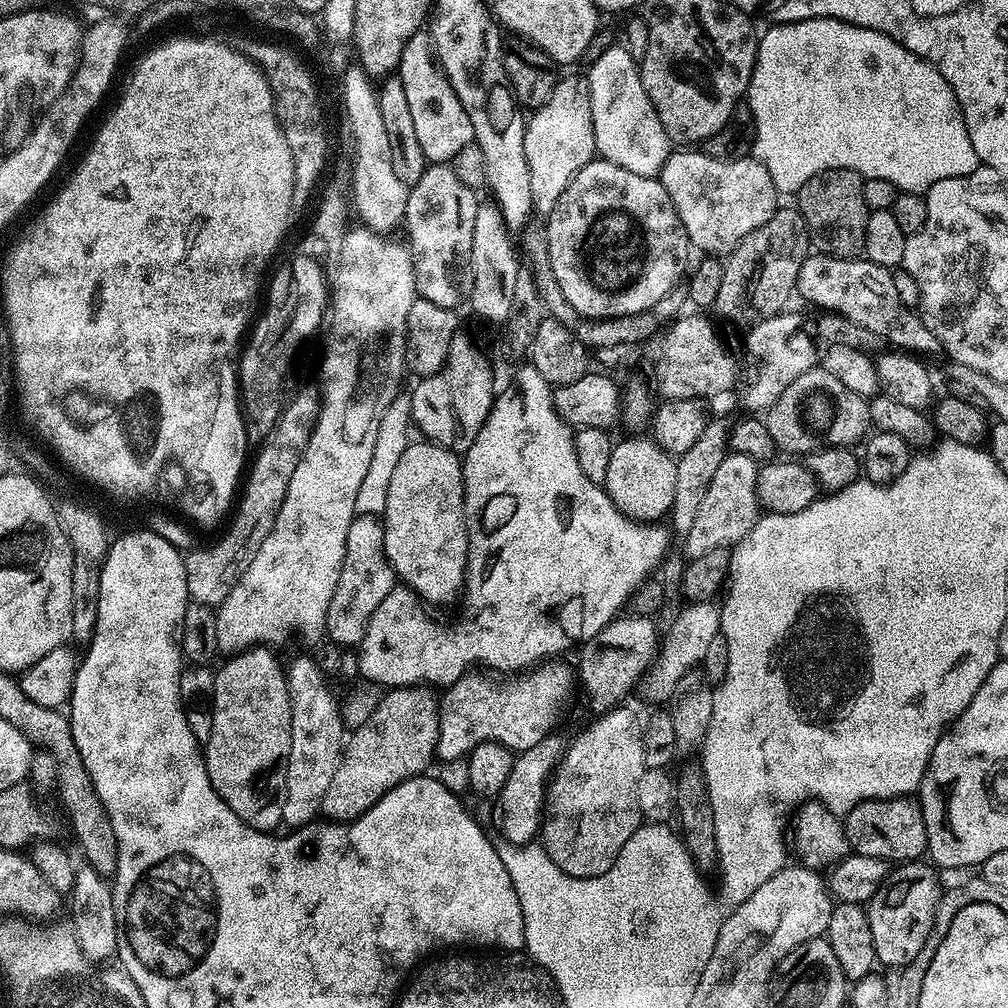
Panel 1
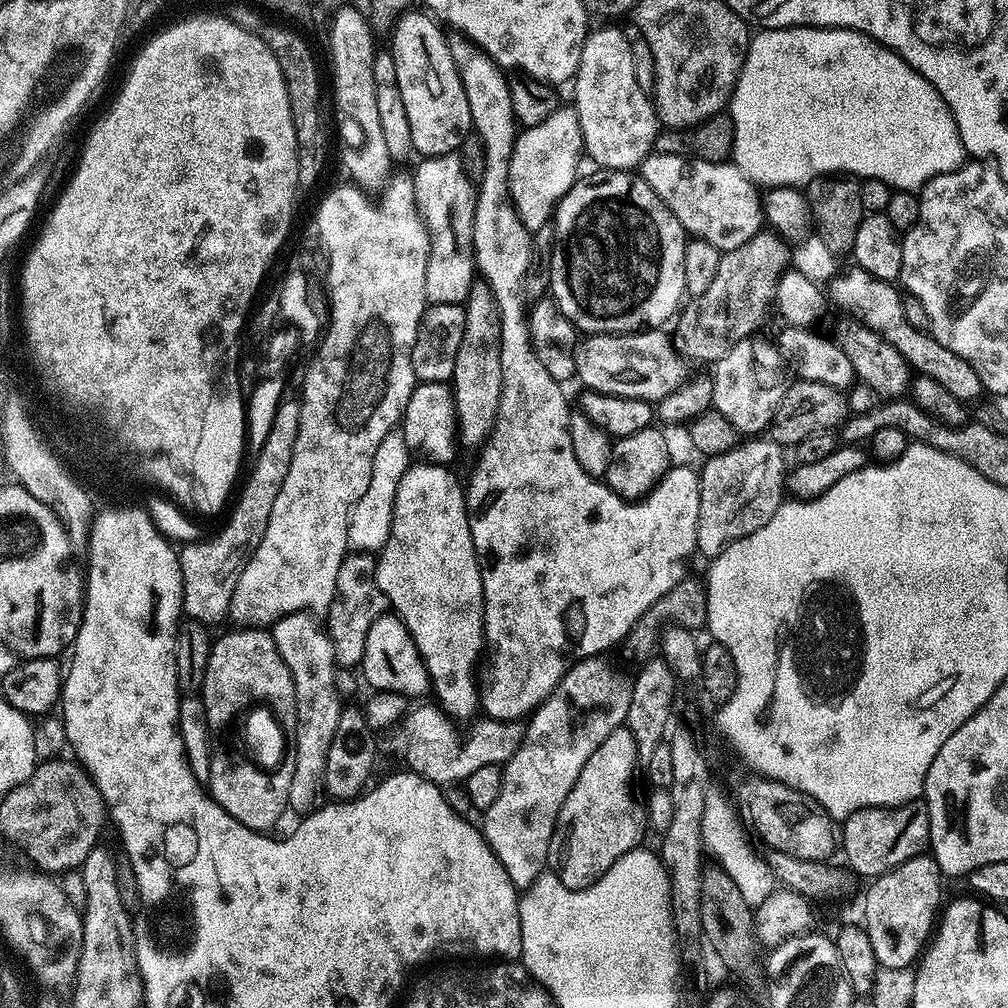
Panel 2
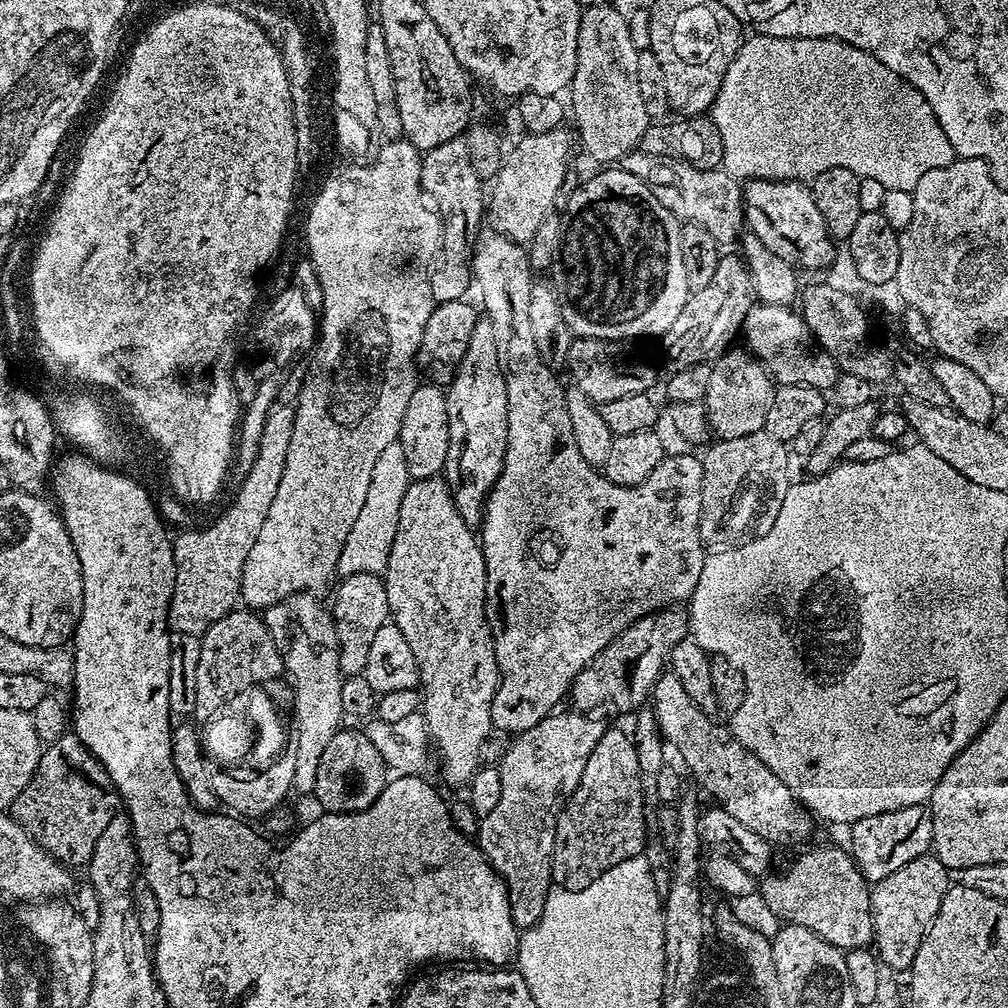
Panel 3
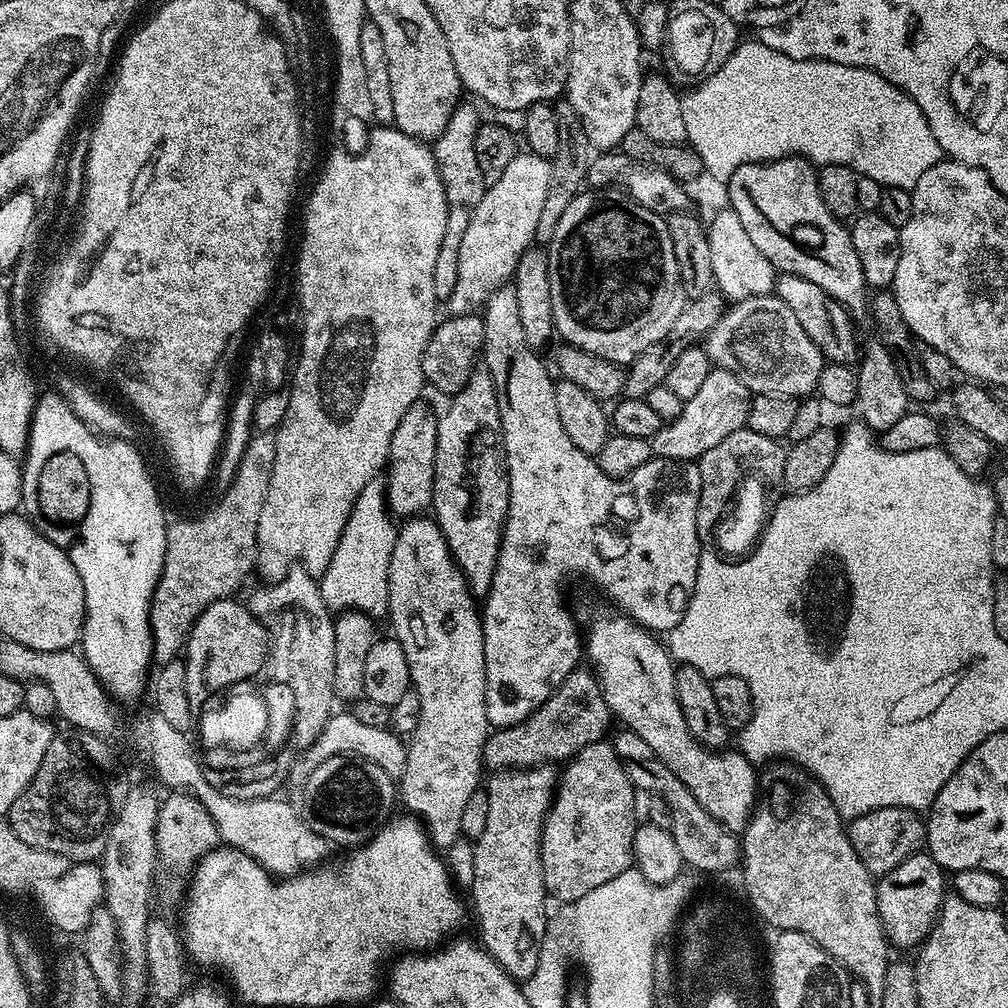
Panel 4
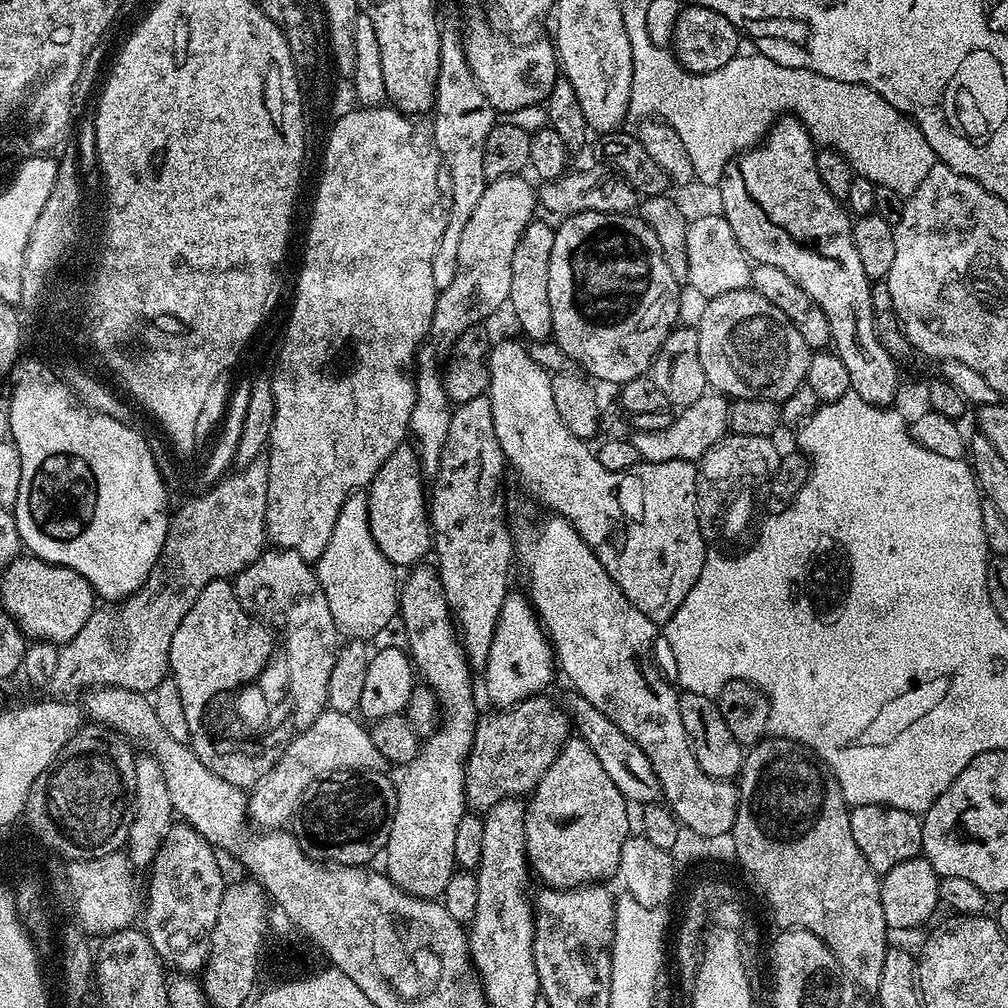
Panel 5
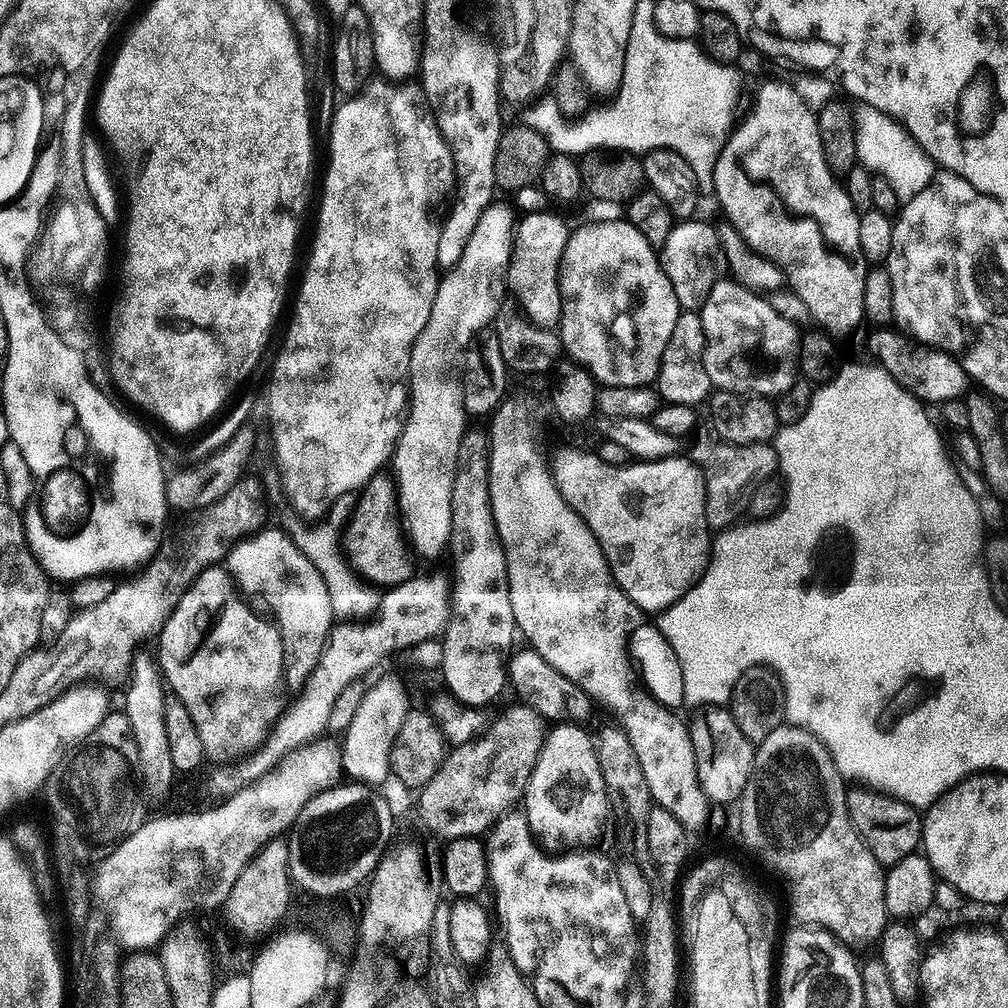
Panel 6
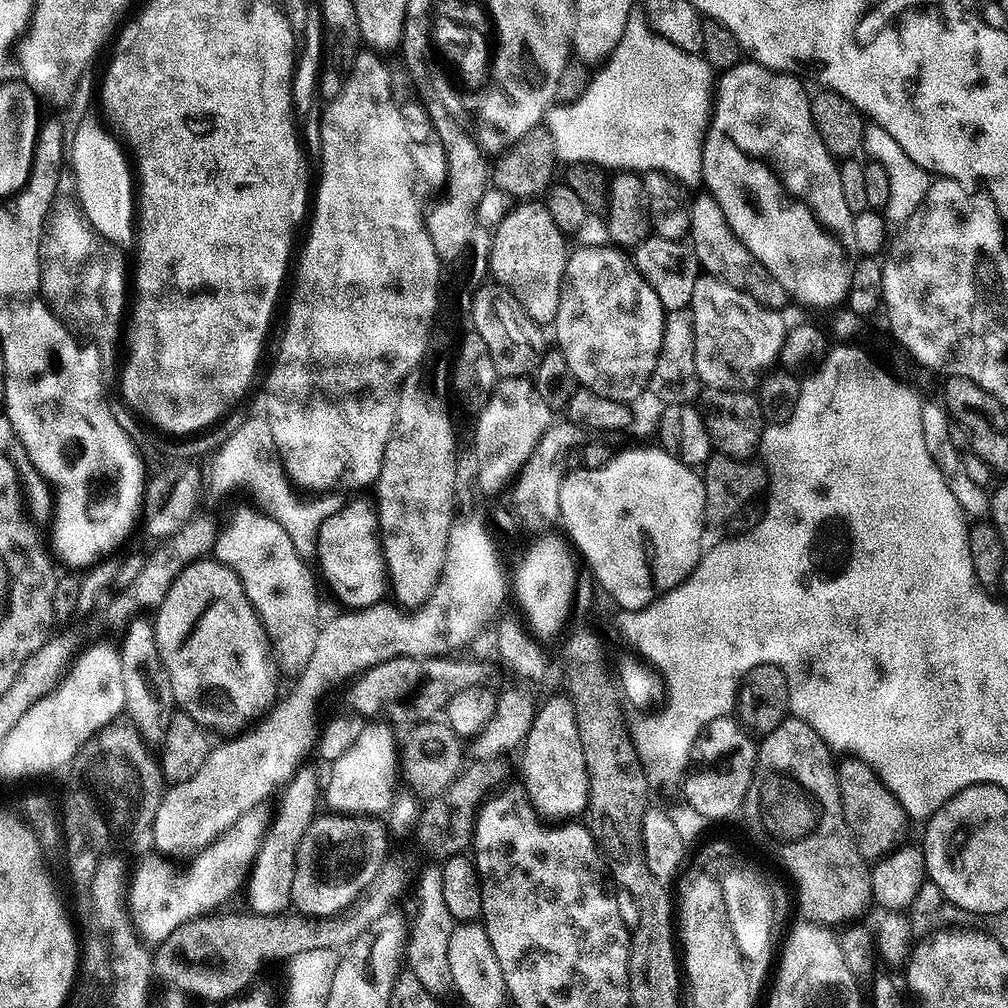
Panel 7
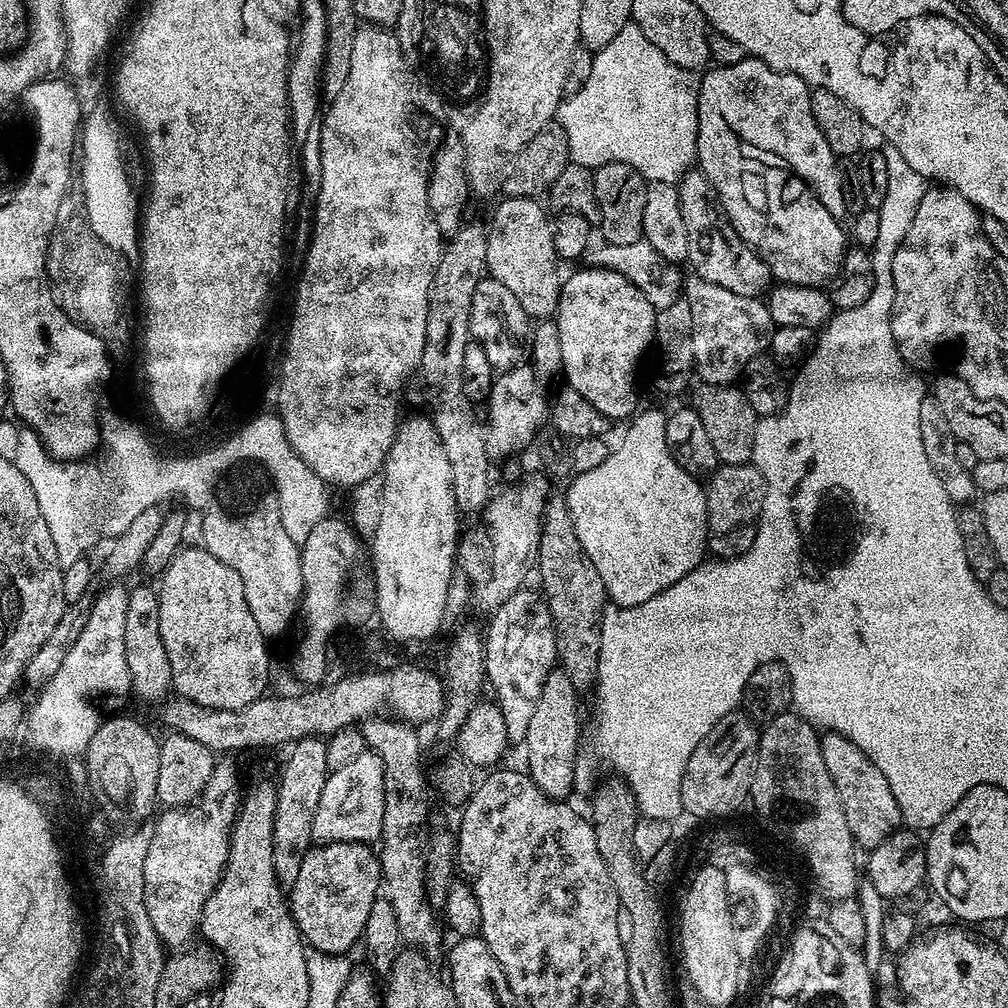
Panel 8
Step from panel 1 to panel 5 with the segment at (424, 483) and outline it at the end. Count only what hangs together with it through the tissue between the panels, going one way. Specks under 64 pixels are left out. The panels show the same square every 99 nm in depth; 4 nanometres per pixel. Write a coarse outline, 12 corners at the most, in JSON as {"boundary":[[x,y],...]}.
{"boundary":[[437,569],[399,623],[439,725],[395,785],[386,875],[421,900],[457,871],[473,669]]}

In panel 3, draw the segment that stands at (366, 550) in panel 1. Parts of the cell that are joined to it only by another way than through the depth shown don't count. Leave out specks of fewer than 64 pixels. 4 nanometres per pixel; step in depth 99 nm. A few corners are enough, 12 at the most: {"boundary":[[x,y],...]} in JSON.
{"boundary":[[350,573],[330,603],[340,671],[363,676],[390,620],[384,581]]}

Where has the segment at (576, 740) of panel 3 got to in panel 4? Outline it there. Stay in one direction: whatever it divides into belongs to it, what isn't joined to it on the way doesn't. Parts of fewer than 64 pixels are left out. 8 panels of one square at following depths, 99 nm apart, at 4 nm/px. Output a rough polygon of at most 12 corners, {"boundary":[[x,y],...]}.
{"boundary":[[558,772],[487,777],[479,943],[526,982],[548,933],[540,838]]}

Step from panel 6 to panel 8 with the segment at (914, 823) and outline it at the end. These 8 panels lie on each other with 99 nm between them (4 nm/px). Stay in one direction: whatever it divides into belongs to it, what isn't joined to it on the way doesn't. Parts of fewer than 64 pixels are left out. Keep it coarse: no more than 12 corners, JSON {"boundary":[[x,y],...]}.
{"boundary":[[850,738],[820,753],[846,826],[864,850],[902,821],[894,790]]}

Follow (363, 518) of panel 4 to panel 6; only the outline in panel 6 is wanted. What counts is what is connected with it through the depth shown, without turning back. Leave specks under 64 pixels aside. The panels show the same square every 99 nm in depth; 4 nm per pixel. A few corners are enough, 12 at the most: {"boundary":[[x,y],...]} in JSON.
{"boundary":[[356,492],[292,534],[322,575],[333,617],[373,617],[381,593],[353,570],[342,535]]}

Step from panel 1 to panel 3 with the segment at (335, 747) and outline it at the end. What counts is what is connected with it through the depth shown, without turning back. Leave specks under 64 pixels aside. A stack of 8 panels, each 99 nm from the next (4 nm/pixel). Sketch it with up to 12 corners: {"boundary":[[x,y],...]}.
{"boundary":[[315,595],[283,603],[298,742],[290,779],[314,792],[345,719],[331,611]]}

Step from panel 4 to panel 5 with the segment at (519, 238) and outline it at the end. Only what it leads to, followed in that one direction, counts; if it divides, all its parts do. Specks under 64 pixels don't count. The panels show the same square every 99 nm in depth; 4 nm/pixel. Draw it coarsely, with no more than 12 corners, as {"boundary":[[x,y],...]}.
{"boundary":[[523,175],[486,186],[458,271],[416,352],[408,430],[440,468],[453,410],[442,361],[508,304],[510,262],[538,212]]}

